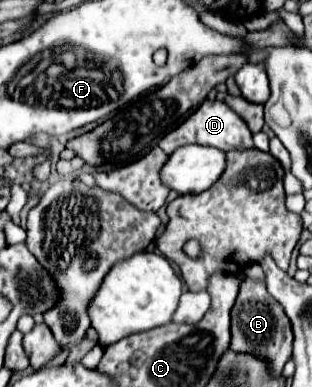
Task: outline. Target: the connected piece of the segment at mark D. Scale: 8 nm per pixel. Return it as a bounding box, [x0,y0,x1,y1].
[159,100,255,154]

